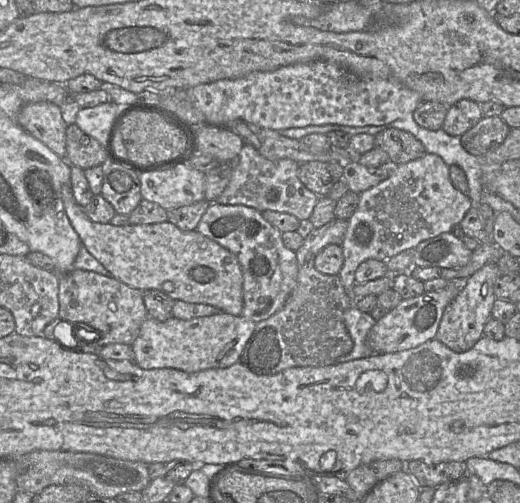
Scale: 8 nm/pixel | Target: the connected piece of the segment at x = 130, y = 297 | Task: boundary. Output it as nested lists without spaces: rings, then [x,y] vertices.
[[[73,269],[59,275],[59,311],[62,321],[86,323],[100,332],[95,345],[103,347],[112,343],[131,346],[139,334],[143,321],[148,317],[143,293],[113,276],[107,277],[93,271]]]

